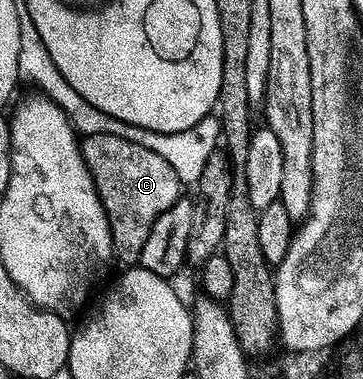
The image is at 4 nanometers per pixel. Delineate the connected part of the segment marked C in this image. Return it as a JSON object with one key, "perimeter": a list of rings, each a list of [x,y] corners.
{"perimeter":[[[102,132],[84,137],[81,154],[97,183],[97,193],[100,194],[105,213],[109,216],[116,259],[120,263],[122,260],[125,266],[136,265],[160,216],[167,214],[183,199],[183,185],[179,174],[175,174],[172,166],[163,162],[159,154],[135,142],[127,142],[127,138]]]}

